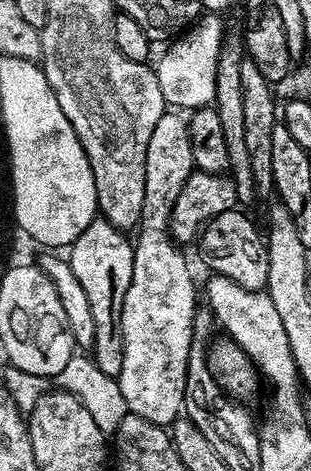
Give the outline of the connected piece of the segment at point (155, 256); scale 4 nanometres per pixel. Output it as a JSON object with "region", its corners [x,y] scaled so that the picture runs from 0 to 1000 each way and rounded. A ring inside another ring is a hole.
{"region":[[[559,236],[524,240],[466,329],[450,495],[431,512],[424,594],[389,652],[399,769],[376,803],[415,875],[524,907],[550,904],[595,862],[601,771],[637,658],[605,554],[543,495],[569,416],[627,361],[608,263],[579,246]]]}

